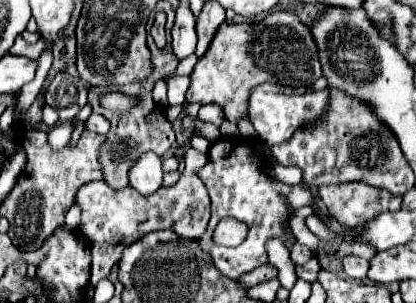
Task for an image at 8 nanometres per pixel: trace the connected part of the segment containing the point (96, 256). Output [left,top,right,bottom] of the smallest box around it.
[75,147,211,286]

